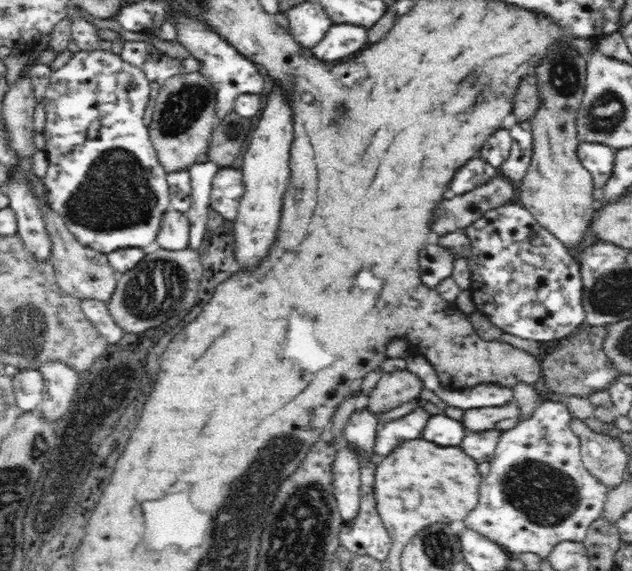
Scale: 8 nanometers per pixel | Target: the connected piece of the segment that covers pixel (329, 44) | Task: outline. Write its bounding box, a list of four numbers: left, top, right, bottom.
[308,24,369,62]

